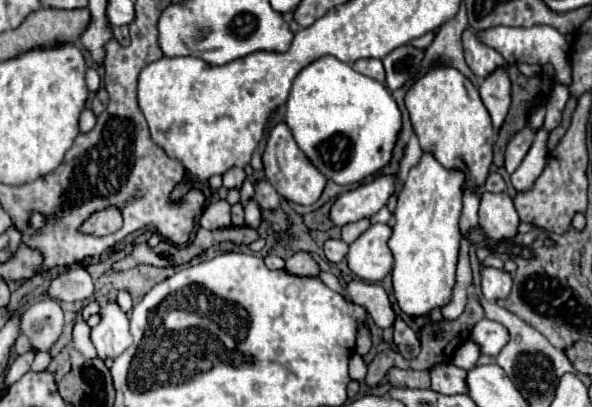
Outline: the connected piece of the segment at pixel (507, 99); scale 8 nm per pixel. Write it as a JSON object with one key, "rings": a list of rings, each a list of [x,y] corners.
{"rings":[[[499,69],[495,73],[491,73],[487,79],[483,79],[481,87],[481,101],[485,105],[485,109],[491,115],[493,127],[501,129],[507,111],[511,107],[511,83],[509,83],[509,75],[505,69]]]}

